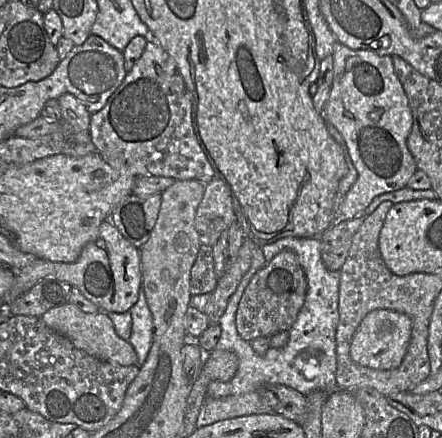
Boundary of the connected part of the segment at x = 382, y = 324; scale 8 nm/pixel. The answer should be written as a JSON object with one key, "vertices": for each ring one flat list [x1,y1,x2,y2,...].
{"vertices":[[388,309,369,312,361,321,351,340,350,356,356,363,378,370,397,368,408,349,412,331,410,317]]}

